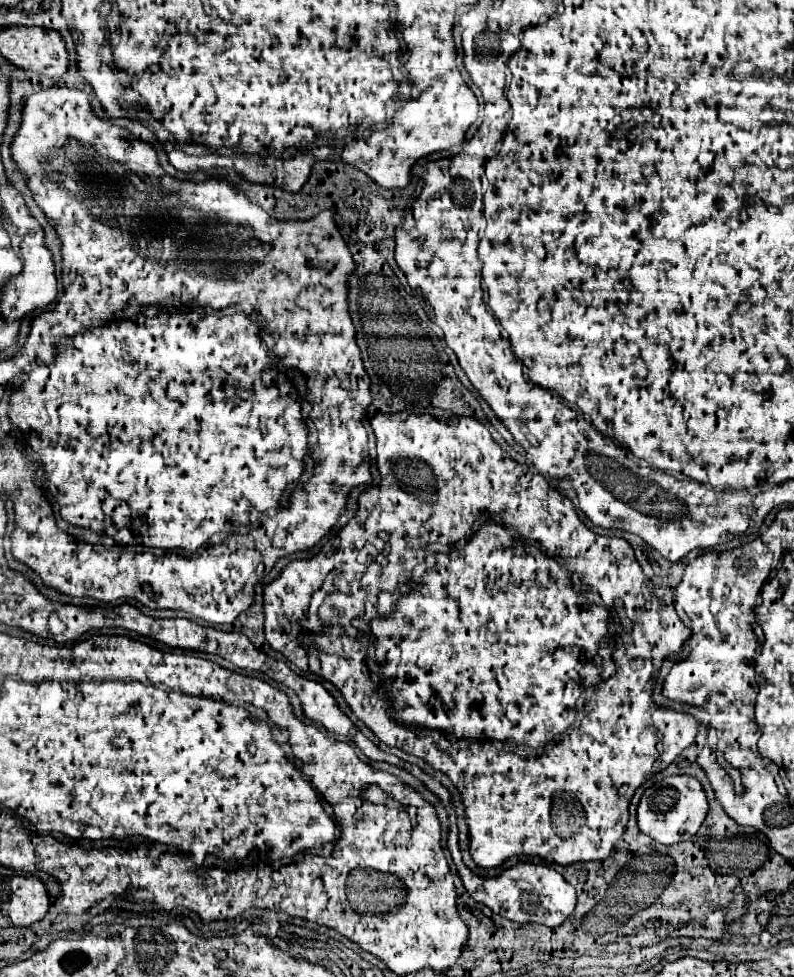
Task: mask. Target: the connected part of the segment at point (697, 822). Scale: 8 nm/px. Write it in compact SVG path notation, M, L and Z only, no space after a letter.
M687 775L665 777L643 791L637 807L637 827L641 829L641 833L649 835L651 839L663 845L675 845L679 841L687 841L695 837L707 811L709 811L707 797L703 793L701 783L695 777L687 777Z

